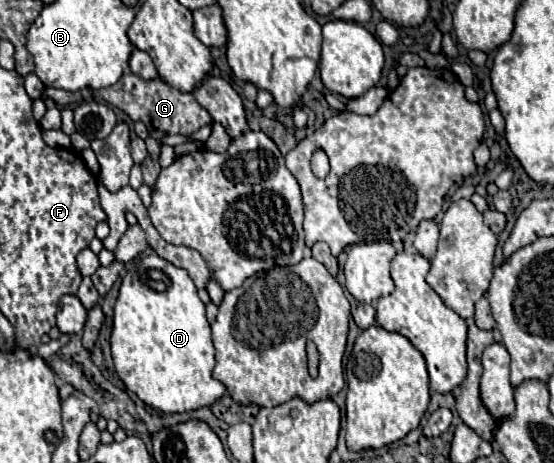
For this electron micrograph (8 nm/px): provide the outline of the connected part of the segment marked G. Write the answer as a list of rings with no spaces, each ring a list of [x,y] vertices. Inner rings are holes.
[[[125,73],[115,85],[109,87],[109,91],[107,91],[107,87],[97,89],[97,91],[83,89],[83,101],[89,101],[91,97],[97,101],[109,103],[111,107],[117,107],[123,113],[127,113],[133,121],[143,121],[147,127],[159,129],[167,135],[177,135],[177,133],[189,135],[211,121],[211,115],[195,101],[195,97],[191,93],[183,93],[183,91],[167,85],[161,77],[143,81],[141,77],[135,77],[135,73]]]

